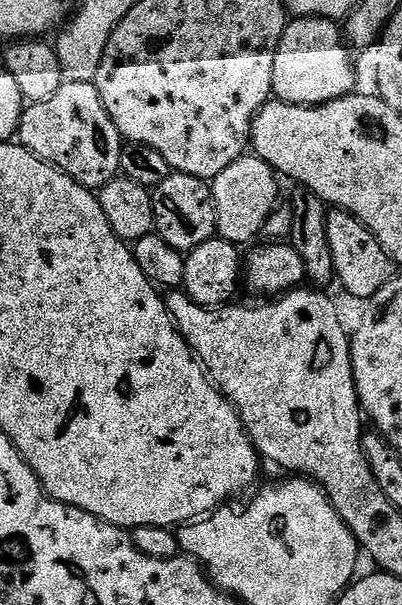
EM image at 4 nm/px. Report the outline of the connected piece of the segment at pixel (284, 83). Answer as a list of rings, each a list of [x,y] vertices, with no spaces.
[[[299,17],[291,20],[280,39],[272,71],[273,96],[293,105],[323,105],[355,92],[351,50],[337,20],[329,17]]]

